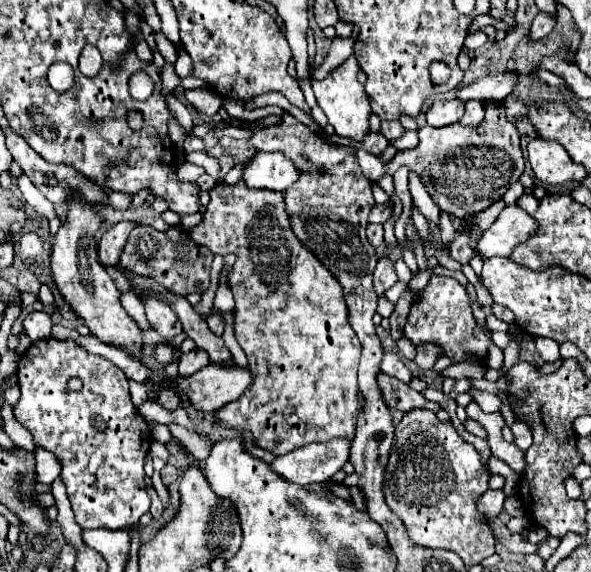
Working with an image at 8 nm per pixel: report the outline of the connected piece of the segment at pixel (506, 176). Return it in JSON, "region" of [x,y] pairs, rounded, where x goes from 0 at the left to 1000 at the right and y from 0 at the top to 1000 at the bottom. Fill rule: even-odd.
{"region":[[[821,177],[817,187],[821,208],[807,222],[766,215],[760,222],[733,226],[719,219],[709,226],[709,253],[702,260],[675,264],[658,288],[641,285],[641,274],[621,267],[618,260],[604,260],[604,278],[618,309],[635,316],[641,313],[641,299],[648,302],[651,292],[658,292],[658,299],[672,299],[679,288],[706,302],[723,299],[726,316],[733,320],[733,334],[726,334],[726,341],[750,372],[787,383],[817,369],[848,348],[865,320],[878,316],[888,288],[878,257],[878,233],[871,219],[854,205],[851,184],[844,177]]]}

